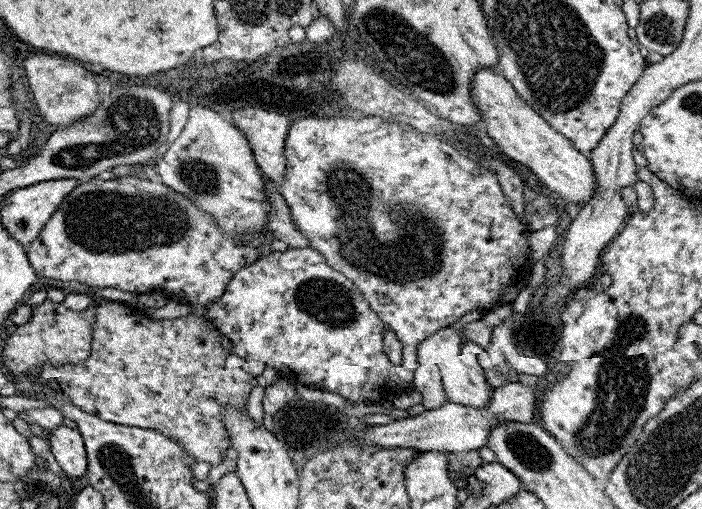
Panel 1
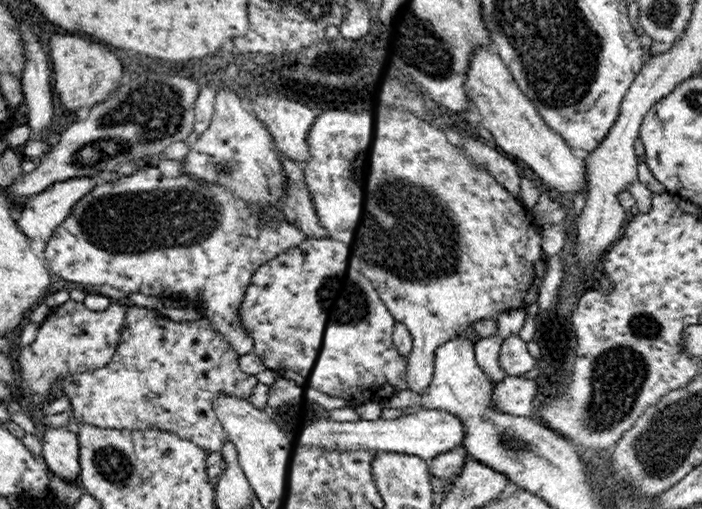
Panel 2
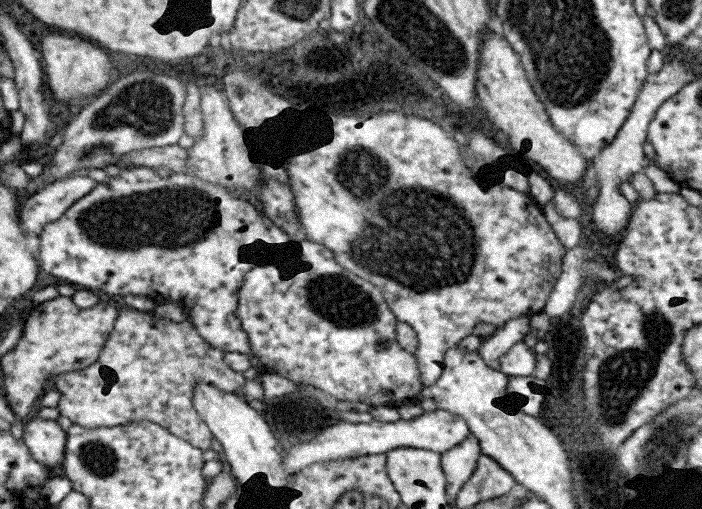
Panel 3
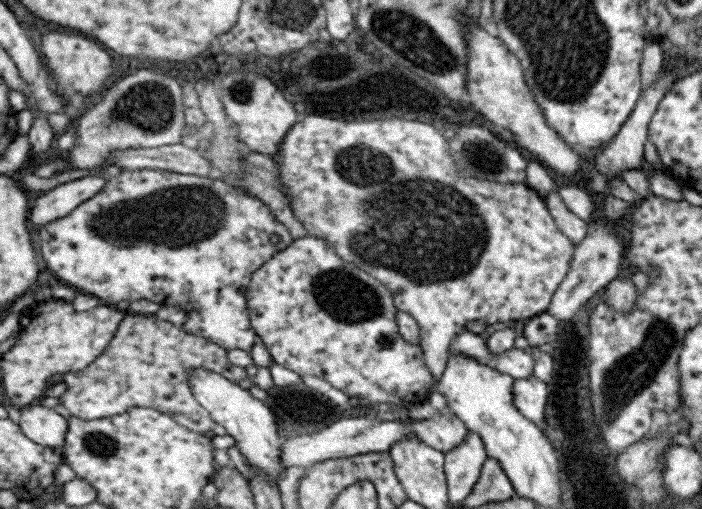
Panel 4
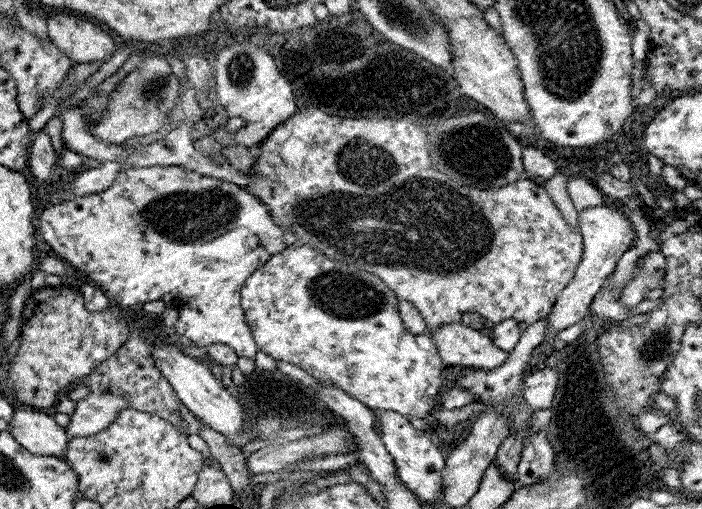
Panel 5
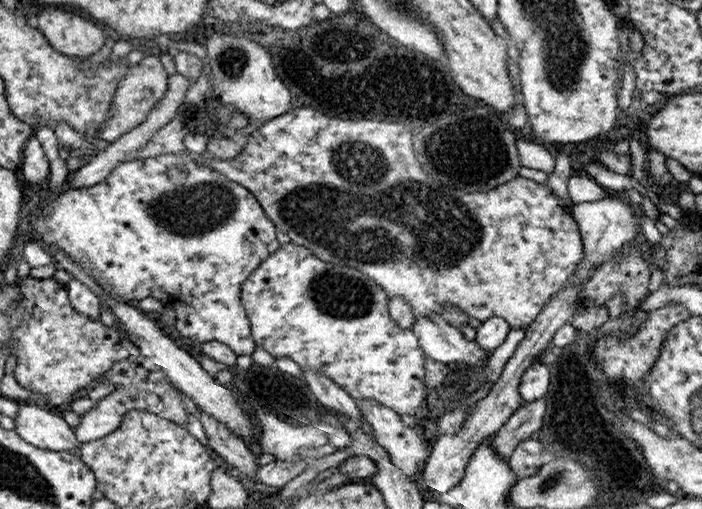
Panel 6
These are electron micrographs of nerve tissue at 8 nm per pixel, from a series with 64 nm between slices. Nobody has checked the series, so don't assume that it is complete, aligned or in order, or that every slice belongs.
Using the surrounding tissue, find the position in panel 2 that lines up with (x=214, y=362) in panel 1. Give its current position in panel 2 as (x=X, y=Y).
(x=231, y=362)

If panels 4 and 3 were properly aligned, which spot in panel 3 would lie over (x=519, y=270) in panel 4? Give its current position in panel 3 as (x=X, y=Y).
(x=517, y=274)

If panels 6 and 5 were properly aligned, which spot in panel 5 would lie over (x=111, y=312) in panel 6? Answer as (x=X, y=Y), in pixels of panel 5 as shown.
(x=123, y=316)

